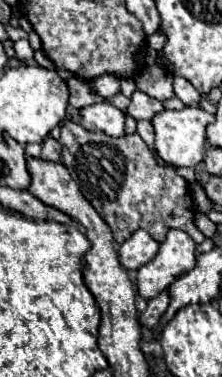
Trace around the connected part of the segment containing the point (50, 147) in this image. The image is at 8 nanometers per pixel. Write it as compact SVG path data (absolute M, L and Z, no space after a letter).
M47 137L47 139L43 141L41 159L43 159L43 161L53 161L53 163L59 163L59 161L61 161L61 145L59 145L53 137Z

